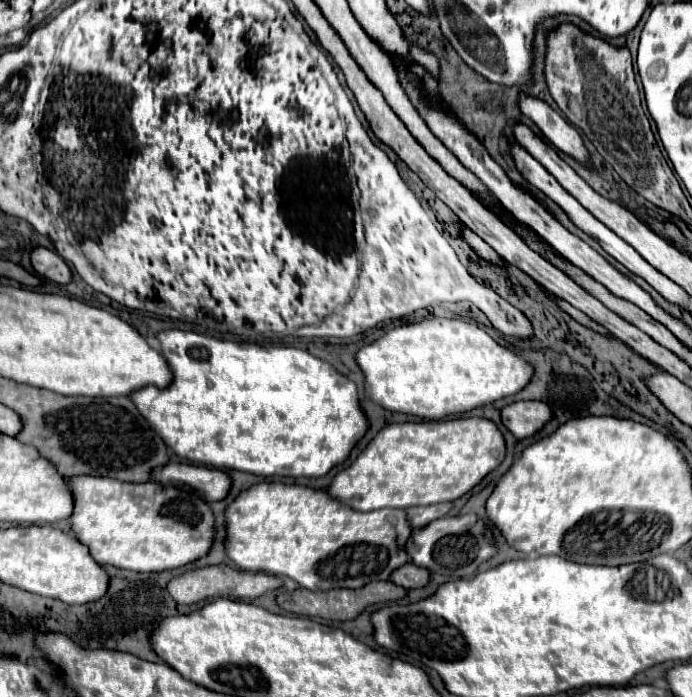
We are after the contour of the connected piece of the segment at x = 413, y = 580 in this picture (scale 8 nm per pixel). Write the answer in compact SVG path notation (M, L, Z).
M406 564L402 568L398 568L394 574L392 574L392 582L410 590L410 588L424 588L428 582L430 582L430 572L426 568L420 568L420 566L414 566L414 564Z

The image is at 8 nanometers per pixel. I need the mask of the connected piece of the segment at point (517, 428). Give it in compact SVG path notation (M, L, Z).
M512 402L502 408L502 422L516 438L530 438L540 432L554 412L546 402Z

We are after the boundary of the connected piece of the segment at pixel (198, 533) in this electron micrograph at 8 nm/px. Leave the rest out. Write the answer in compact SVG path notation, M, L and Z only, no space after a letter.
M76 476L68 478L70 488L74 492L74 514L70 516L72 530L84 546L90 546L90 554L94 560L104 566L116 566L132 572L164 572L182 568L190 562L206 556L216 538L216 520L212 508L206 500L196 492L180 486L162 486L158 482L144 484L126 484L116 482L114 478L96 478L96 476Z

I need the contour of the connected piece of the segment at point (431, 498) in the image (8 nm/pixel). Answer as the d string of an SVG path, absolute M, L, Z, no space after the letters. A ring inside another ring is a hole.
M482 416L390 424L384 430L380 430L380 434L366 446L366 450L358 456L358 460L350 468L342 470L334 478L330 494L360 512L452 502L468 494L472 488L476 488L492 470L496 470L502 464L504 456L506 456L504 434L500 432L496 422Z

